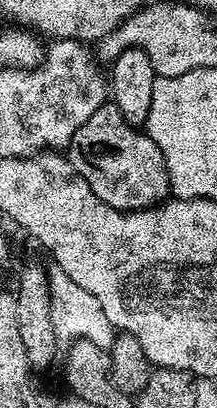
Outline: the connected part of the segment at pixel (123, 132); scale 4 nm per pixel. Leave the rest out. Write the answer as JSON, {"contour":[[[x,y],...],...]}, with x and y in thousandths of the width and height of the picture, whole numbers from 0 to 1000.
{"contour":[[[516,248],[461,257],[461,267],[350,316],[313,387],[350,424],[406,444],[424,473],[539,517],[677,517],[760,498],[788,475],[774,414],[719,346],[700,346],[668,319],[571,297],[553,267]]]}

